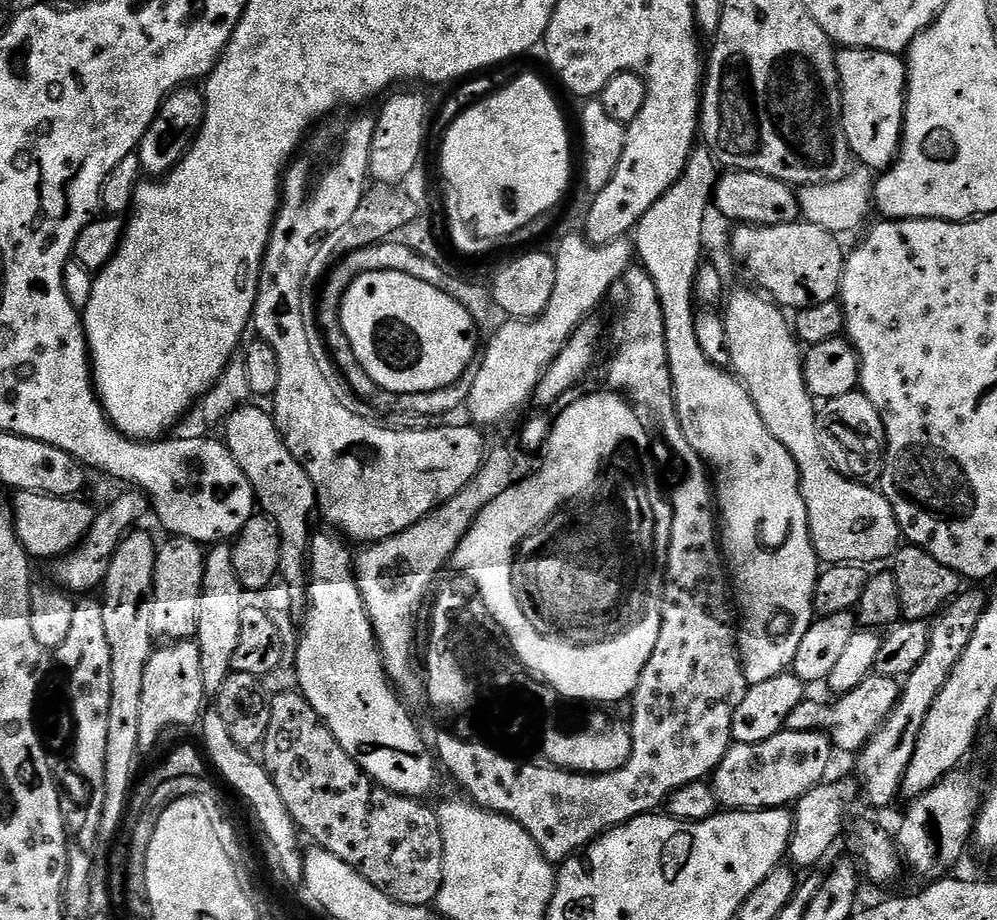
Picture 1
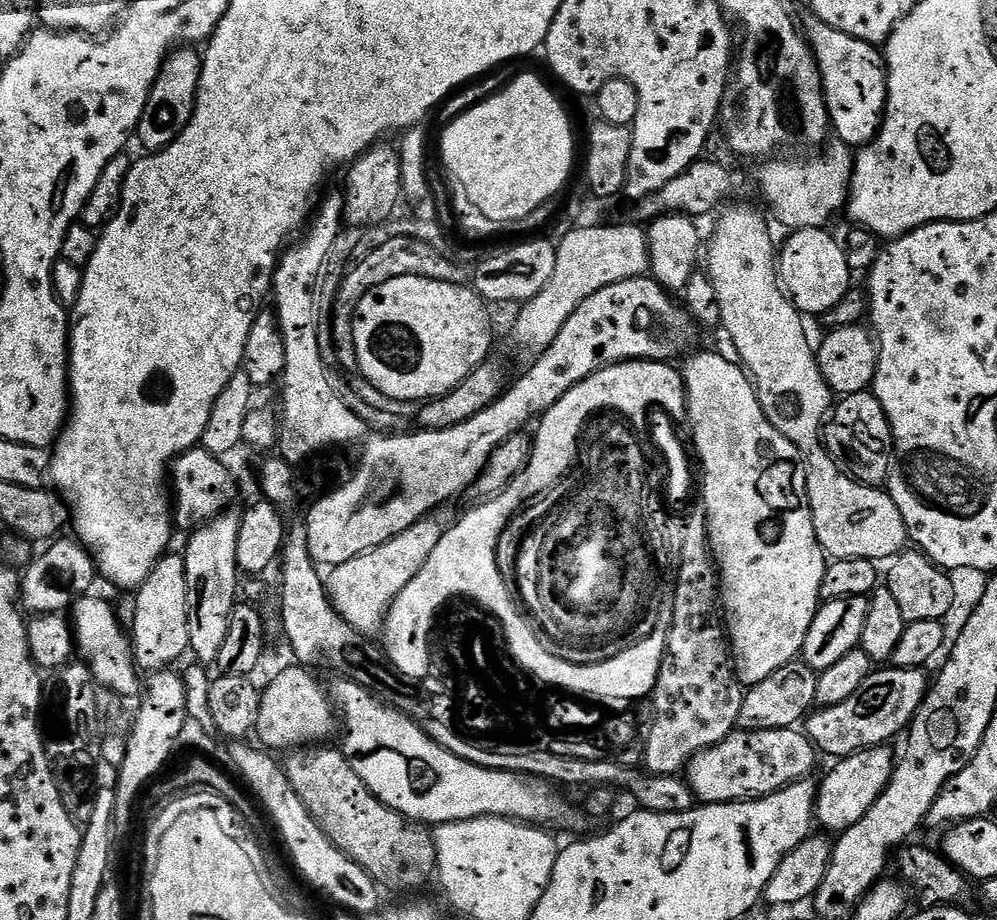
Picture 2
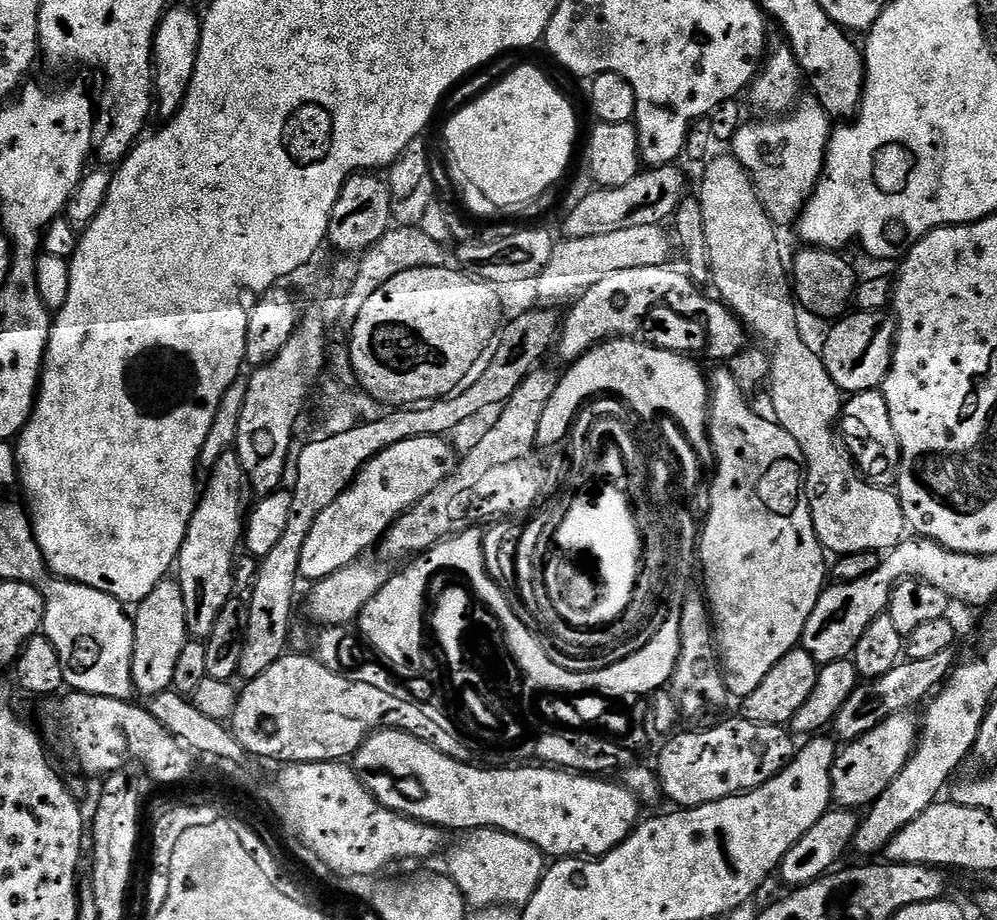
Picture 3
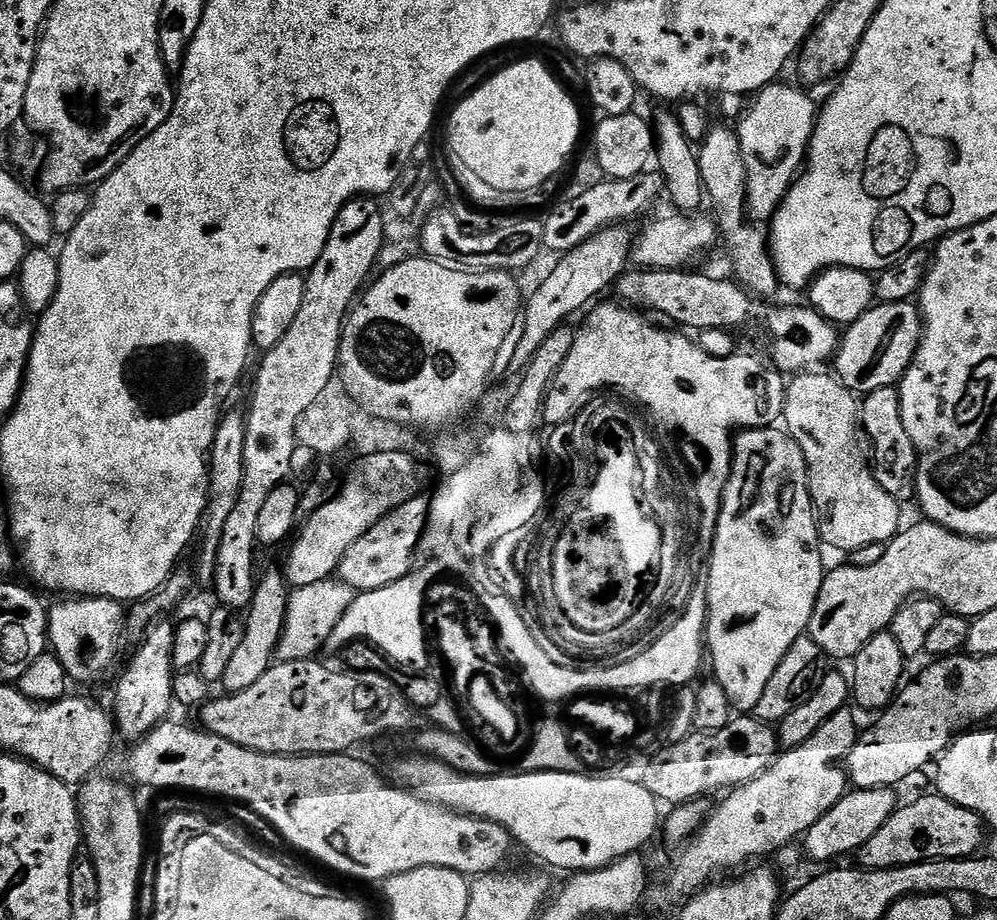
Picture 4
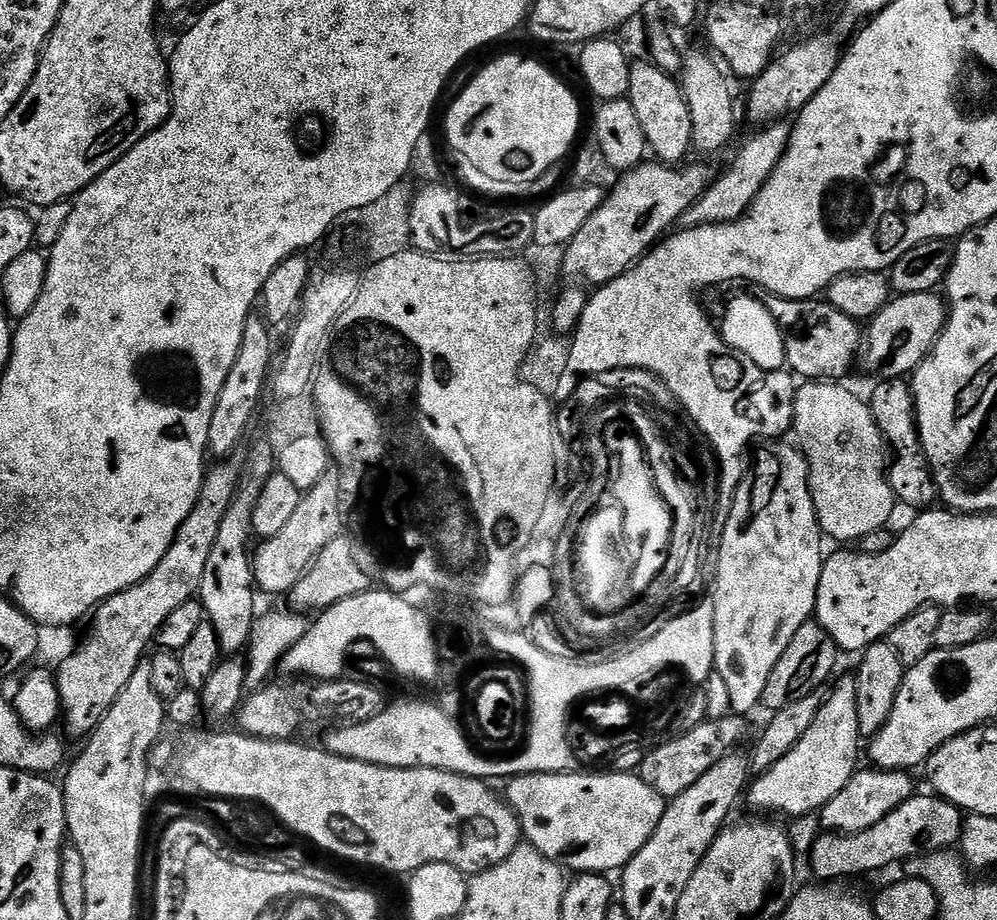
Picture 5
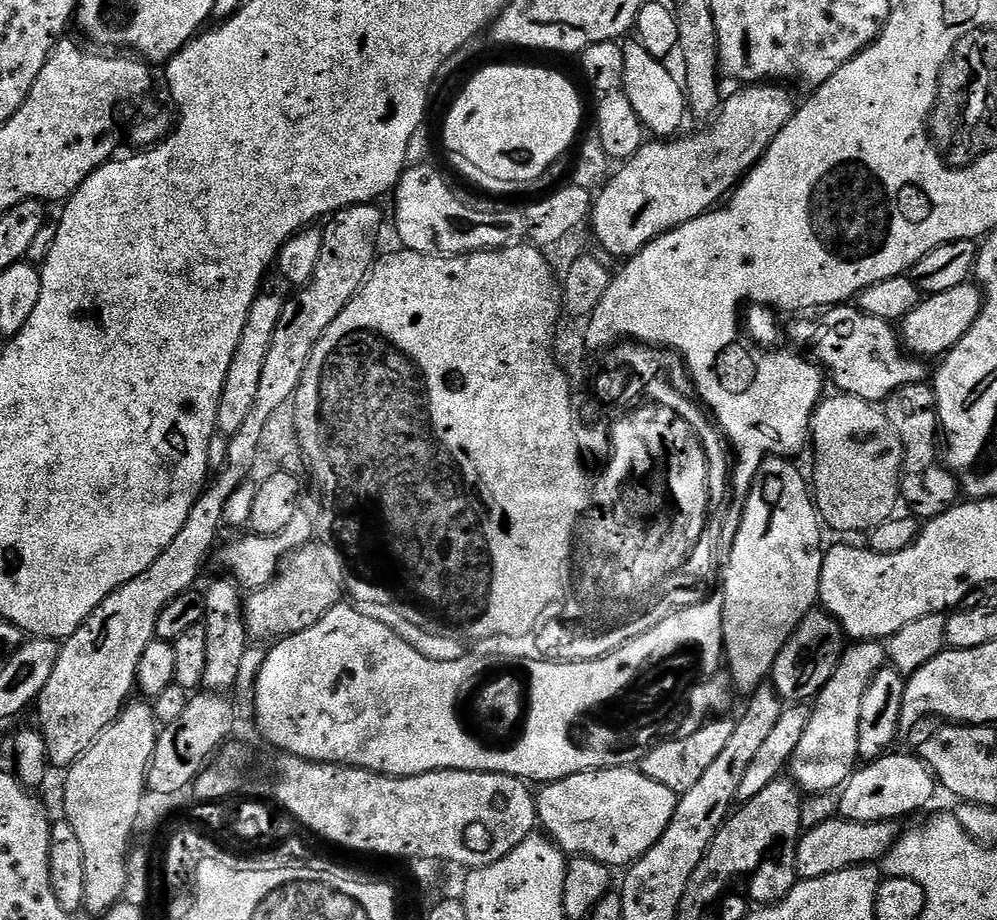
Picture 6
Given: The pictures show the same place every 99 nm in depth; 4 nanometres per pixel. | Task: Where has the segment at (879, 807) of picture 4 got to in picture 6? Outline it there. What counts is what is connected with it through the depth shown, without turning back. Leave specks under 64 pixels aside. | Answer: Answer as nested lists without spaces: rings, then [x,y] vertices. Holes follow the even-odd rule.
[[[885,754],[857,767],[847,784],[838,792],[838,812],[845,820],[854,822],[899,821],[899,816],[920,812],[938,791],[938,781],[919,755],[892,756]]]

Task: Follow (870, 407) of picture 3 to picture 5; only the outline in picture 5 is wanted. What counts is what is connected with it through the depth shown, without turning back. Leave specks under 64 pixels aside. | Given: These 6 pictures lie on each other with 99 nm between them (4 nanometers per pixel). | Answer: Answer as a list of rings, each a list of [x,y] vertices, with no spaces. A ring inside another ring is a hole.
[[[907,379],[880,380],[872,392],[870,407],[874,414],[874,422],[878,422],[878,430],[884,436],[884,443],[890,453],[890,463],[886,471],[892,493],[901,505],[912,510],[924,510],[933,503],[934,485],[932,473],[928,470],[928,460],[920,445],[920,435],[916,430],[916,408],[912,398],[912,386]]]

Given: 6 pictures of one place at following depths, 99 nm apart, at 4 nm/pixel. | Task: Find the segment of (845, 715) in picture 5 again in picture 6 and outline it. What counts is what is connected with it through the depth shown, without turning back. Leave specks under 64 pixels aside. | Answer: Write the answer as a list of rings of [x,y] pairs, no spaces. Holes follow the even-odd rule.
[[[852,642],[845,647],[840,655],[834,674],[816,693],[811,701],[810,722],[806,722],[806,730],[802,734],[802,742],[798,742],[798,750],[794,750],[790,765],[791,779],[805,793],[835,793],[841,786],[847,784],[848,777],[856,771],[860,755],[858,754],[858,717],[862,711],[862,694],[866,694],[866,686],[886,664],[886,648],[880,642]]]

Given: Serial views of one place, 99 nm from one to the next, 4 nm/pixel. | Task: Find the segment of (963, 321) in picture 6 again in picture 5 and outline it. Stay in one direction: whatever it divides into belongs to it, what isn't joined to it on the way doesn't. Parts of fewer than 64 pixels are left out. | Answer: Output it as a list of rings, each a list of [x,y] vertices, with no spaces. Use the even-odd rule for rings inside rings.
[[[936,292],[897,295],[889,299],[888,305],[873,320],[867,321],[866,335],[862,340],[862,364],[864,360],[865,370],[880,380],[907,377],[932,353],[932,348],[936,344],[936,339],[942,334],[946,321],[948,316],[945,297]]]

